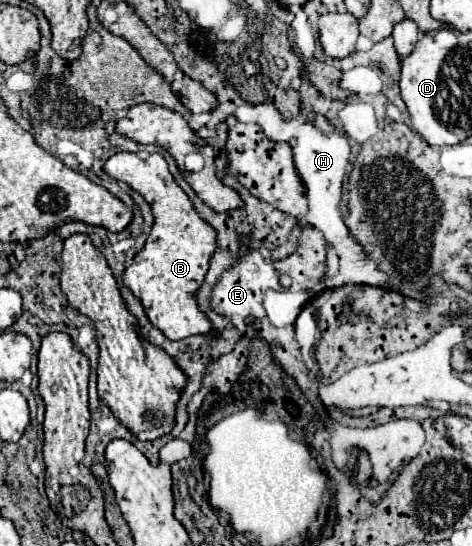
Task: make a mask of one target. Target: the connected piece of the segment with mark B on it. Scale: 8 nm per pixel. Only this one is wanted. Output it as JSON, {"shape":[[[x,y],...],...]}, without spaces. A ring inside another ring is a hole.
{"shape":[[[119,152],[105,162],[105,172],[115,180],[127,182],[153,208],[155,224],[145,248],[123,274],[123,282],[143,302],[151,324],[169,340],[183,340],[195,334],[217,334],[211,320],[197,304],[197,290],[217,250],[217,230],[197,214],[191,198],[173,180],[167,160],[161,154]]]}

